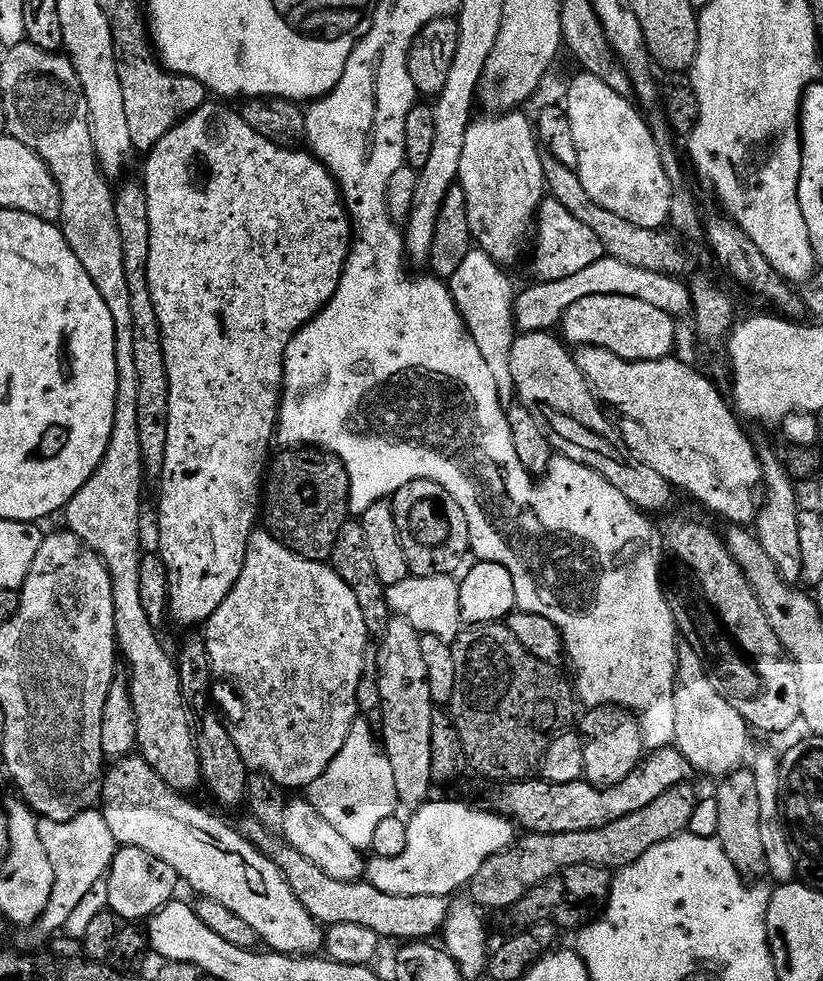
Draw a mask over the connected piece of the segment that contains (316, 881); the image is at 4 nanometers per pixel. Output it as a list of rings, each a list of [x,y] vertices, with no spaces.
[[[251,818],[245,820],[245,824],[242,826],[245,839],[280,869],[286,882],[290,884],[290,890],[294,892],[294,898],[298,898],[298,902],[302,902],[302,906],[306,906],[306,910],[314,917],[317,924],[321,926],[342,926],[351,922],[354,926],[366,926],[366,930],[374,930],[374,934],[378,934],[385,941],[400,940],[399,942],[428,942],[433,939],[432,935],[435,932],[437,935],[443,929],[450,911],[449,897],[435,896],[434,894],[418,894],[417,896],[386,894],[382,890],[378,890],[378,886],[367,883],[363,879],[339,880],[338,878],[330,878],[326,874],[322,874],[322,870],[318,870],[318,866],[314,866],[314,862],[310,862],[310,858],[302,858],[302,854],[298,854],[287,844],[277,839],[267,828],[263,828],[257,820]]]

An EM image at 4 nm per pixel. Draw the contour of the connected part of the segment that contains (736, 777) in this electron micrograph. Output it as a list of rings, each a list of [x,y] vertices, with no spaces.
[[[752,770],[732,772],[723,777],[714,792],[718,802],[718,830],[715,839],[720,841],[726,858],[745,878],[760,878],[767,873],[766,850],[762,850],[762,806],[758,806],[758,782]]]

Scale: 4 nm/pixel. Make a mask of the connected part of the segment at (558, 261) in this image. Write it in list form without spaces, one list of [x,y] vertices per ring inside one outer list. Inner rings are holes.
[[[545,198],[540,201],[540,209],[536,212],[534,225],[534,247],[531,249],[532,272],[537,281],[561,280],[571,278],[586,270],[586,266],[598,262],[604,257],[602,242],[587,228],[583,222],[578,222],[562,202]],[[536,248],[536,249],[535,249]]]

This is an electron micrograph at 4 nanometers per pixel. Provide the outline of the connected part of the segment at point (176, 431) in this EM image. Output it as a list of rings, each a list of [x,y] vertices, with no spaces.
[[[209,102],[204,104],[194,114],[190,114],[180,125],[174,130],[170,130],[170,134],[166,134],[166,138],[162,138],[162,142],[158,142],[158,146],[154,146],[151,152],[147,153],[146,160],[148,165],[144,168],[144,177],[142,183],[144,193],[148,199],[148,213],[150,214],[150,258],[148,259],[148,289],[152,295],[154,302],[154,310],[156,317],[160,323],[160,344],[164,348],[164,357],[166,358],[166,374],[170,382],[170,414],[168,415],[168,425],[166,426],[166,462],[162,466],[162,474],[158,477],[160,484],[160,548],[158,555],[162,558],[162,562],[166,562],[166,574],[170,578],[170,598],[168,599],[168,614],[171,623],[181,624],[182,627],[188,628],[184,630],[192,630],[195,624],[203,625],[214,614],[214,610],[218,610],[218,606],[222,606],[222,602],[226,602],[226,598],[230,594],[230,590],[238,582],[238,578],[244,569],[246,562],[246,546],[248,539],[252,537],[252,533],[258,528],[258,509],[262,504],[262,481],[266,476],[266,465],[269,463],[270,455],[268,456],[268,447],[274,444],[274,433],[276,430],[276,422],[278,413],[282,403],[282,389],[284,387],[284,355],[290,346],[290,342],[296,334],[304,329],[315,318],[321,310],[323,310],[330,301],[334,298],[334,294],[338,290],[338,282],[344,273],[344,267],[348,261],[348,249],[352,246],[352,223],[348,219],[348,210],[344,207],[344,199],[340,196],[340,188],[336,185],[336,179],[328,173],[328,167],[323,162],[316,159],[311,151],[303,150],[300,152],[295,147],[283,148],[280,145],[275,145],[274,142],[268,141],[262,134],[255,133],[243,120],[241,113],[234,110],[231,112],[228,108],[223,108],[220,104]]]

